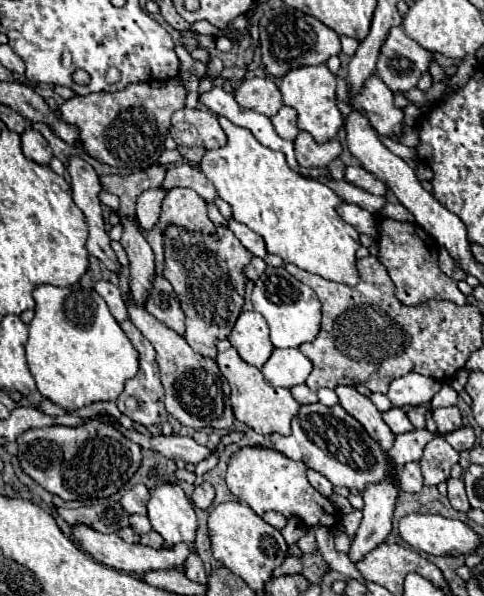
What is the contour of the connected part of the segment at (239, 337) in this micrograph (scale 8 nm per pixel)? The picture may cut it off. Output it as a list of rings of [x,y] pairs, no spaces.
[[[243,312],[233,326],[229,342],[239,352],[239,356],[255,368],[261,368],[273,352],[269,326],[259,312]]]

